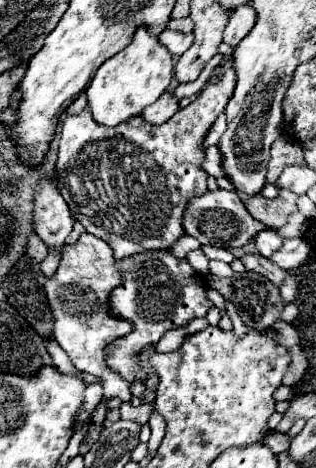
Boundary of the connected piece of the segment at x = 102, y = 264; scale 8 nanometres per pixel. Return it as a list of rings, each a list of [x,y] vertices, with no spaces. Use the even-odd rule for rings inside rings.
[[[85,232],[77,240],[77,244],[73,246],[67,244],[63,248],[59,270],[55,278],[47,280],[45,292],[51,312],[55,314],[55,340],[69,354],[73,366],[81,372],[95,374],[103,380],[103,390],[105,390],[103,400],[117,396],[123,402],[129,402],[131,400],[129,382],[111,372],[103,356],[103,348],[109,342],[113,342],[119,336],[125,336],[133,328],[133,324],[121,318],[113,318],[107,308],[107,296],[119,284],[121,284],[121,274],[115,266],[115,258],[111,254],[109,244]]]

